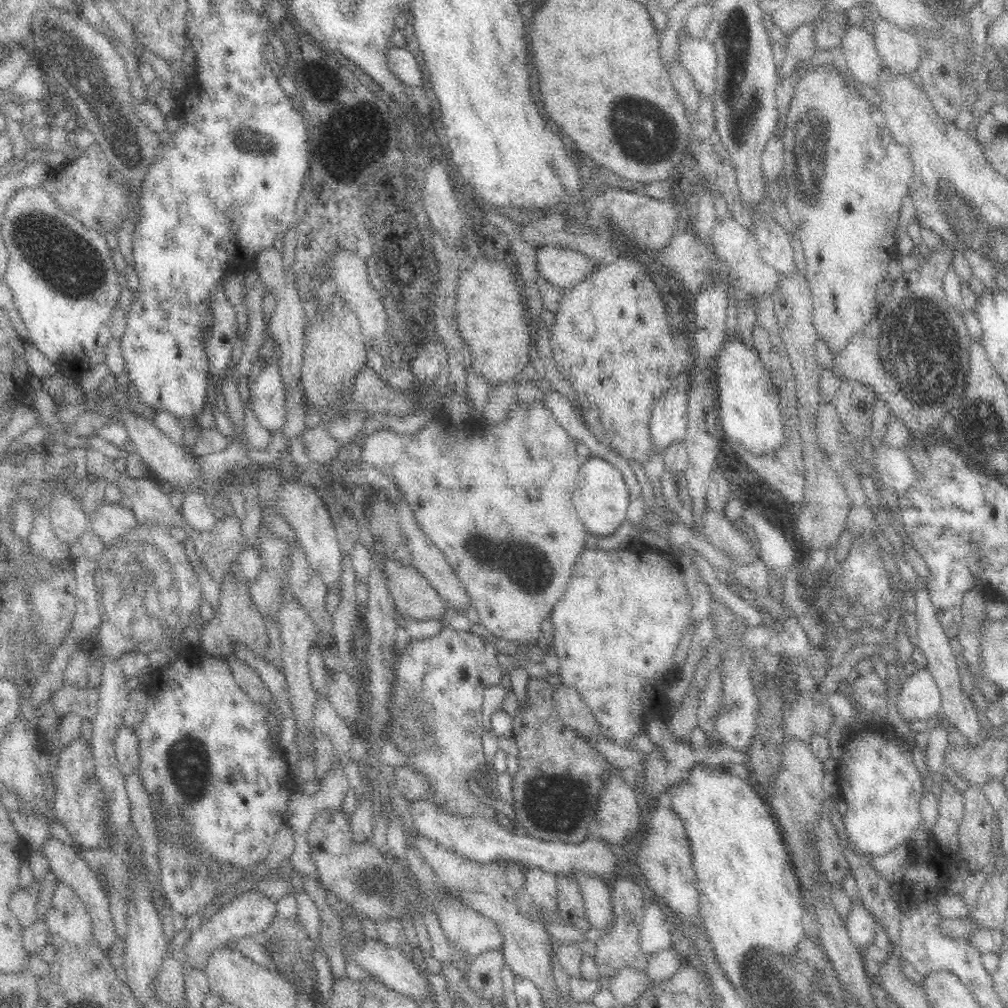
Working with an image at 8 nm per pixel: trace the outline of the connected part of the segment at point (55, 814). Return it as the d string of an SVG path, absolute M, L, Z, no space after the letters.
M78 737L61 751L54 775L55 789L51 817L58 821L82 848L99 848L104 828L104 799L100 783L96 779L91 746L88 746L86 738Z

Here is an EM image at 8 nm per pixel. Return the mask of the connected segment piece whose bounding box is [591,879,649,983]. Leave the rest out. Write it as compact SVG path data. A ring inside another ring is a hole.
M617 880L610 885L610 904L612 905L612 926L601 934L593 945L592 960L598 968L600 978L604 983L609 978L616 976L618 972L632 968L640 972L647 968L649 960L641 952L640 930L644 914L644 898L640 887L632 880Z

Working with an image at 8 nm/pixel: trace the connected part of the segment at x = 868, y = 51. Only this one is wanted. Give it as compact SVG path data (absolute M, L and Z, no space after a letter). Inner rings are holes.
M849 25L841 38L846 70L862 89L876 84L882 68L871 31L862 26Z

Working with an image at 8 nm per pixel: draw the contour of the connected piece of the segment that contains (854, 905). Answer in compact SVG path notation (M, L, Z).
M858 898L850 900L850 914L846 916L846 924L851 942L859 950L866 951L869 945L873 945L876 922Z

